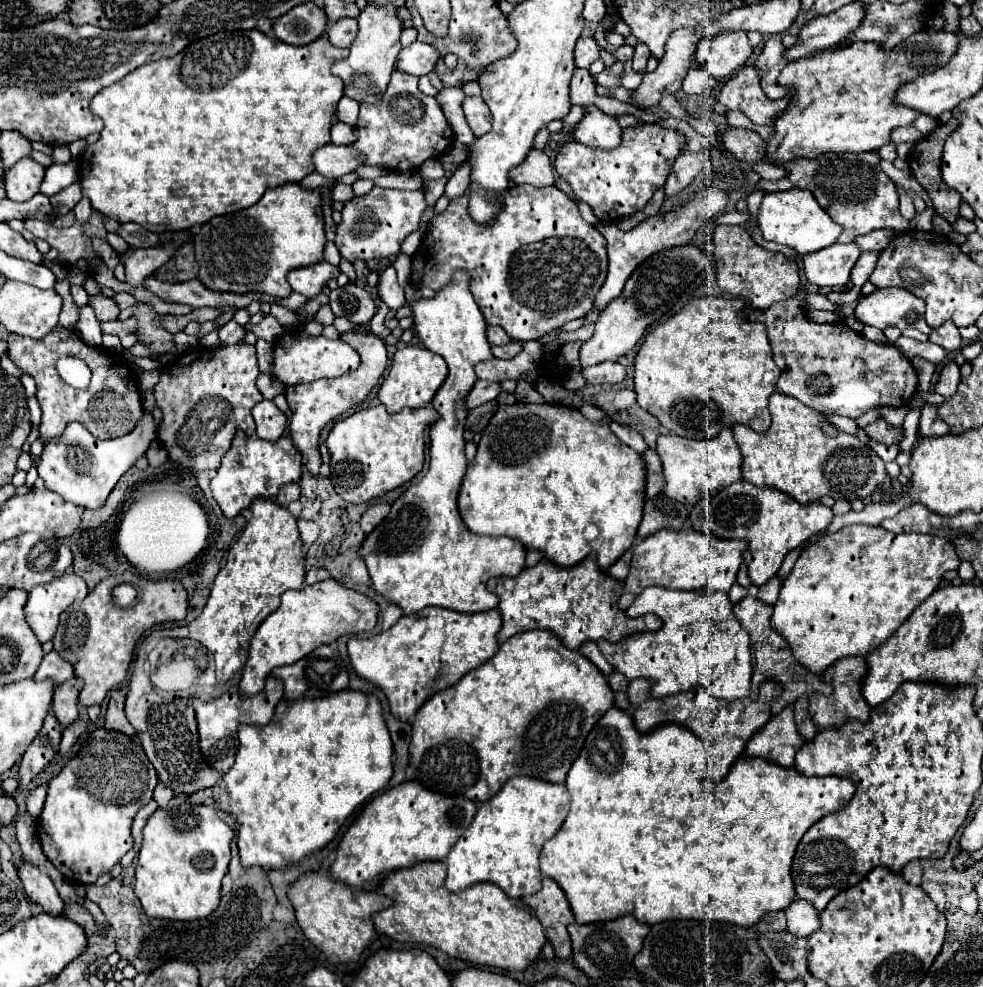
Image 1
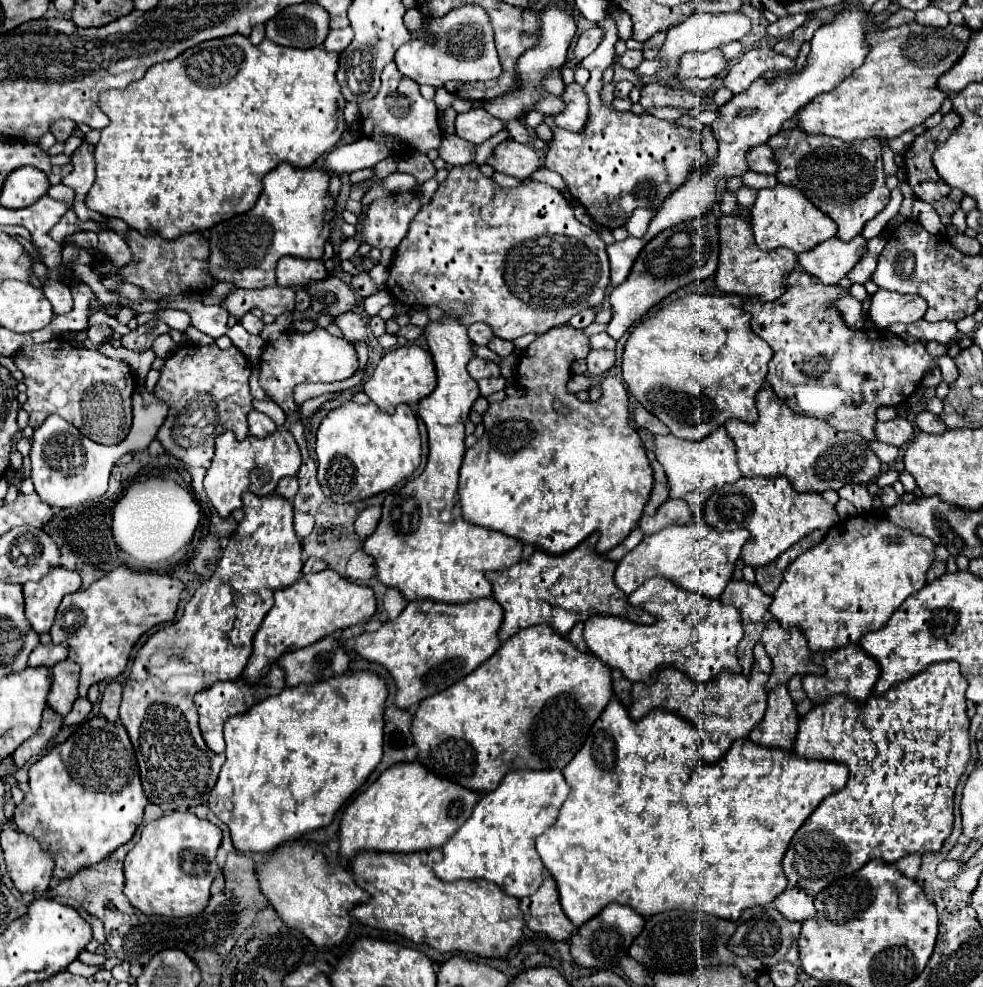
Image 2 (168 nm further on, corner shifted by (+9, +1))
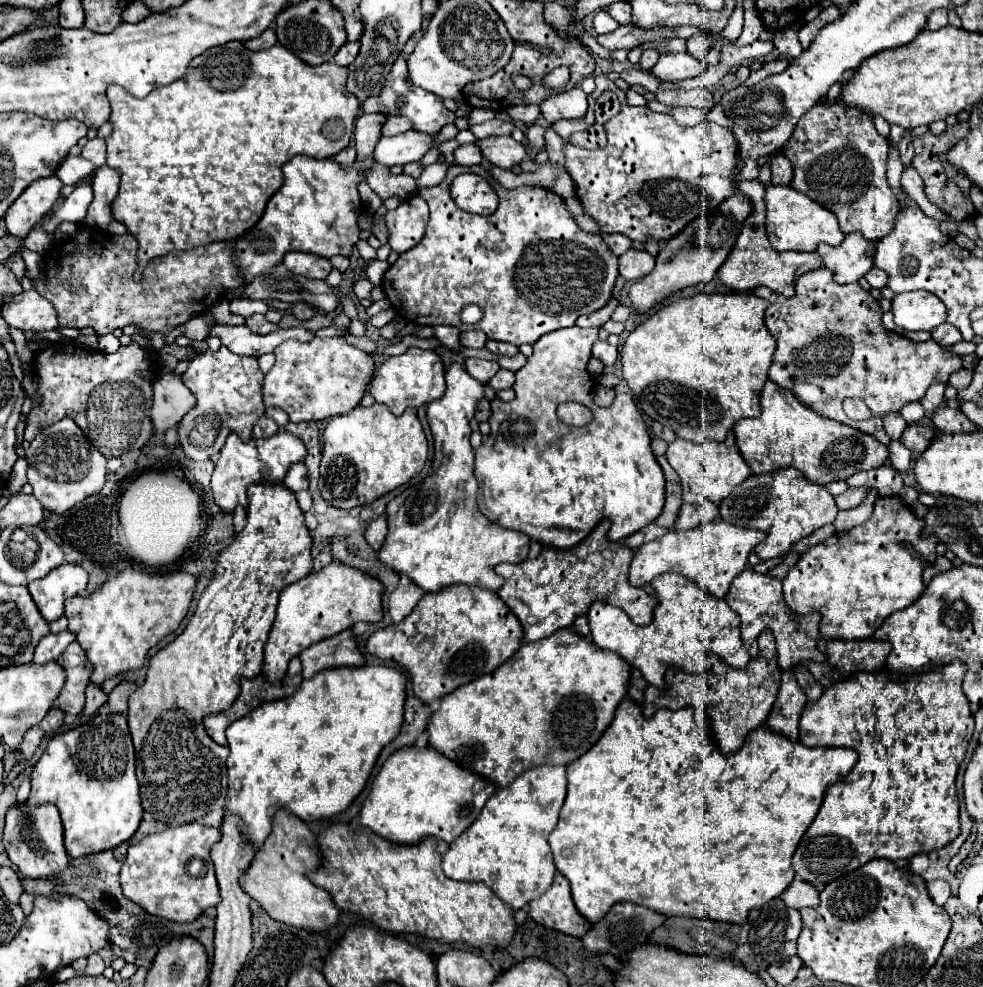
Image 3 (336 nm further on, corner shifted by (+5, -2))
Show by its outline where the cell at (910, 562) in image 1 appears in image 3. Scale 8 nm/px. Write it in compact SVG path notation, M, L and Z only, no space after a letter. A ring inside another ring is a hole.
M878 497L874 503L874 513L868 521L862 525L836 533L822 541L820 545L814 545L806 549L798 563L790 569L790 573L784 577L784 599L786 605L794 613L820 613L820 633L824 639L840 637L840 639L870 639L874 631L884 623L884 619L900 609L906 609L912 605L924 591L922 583L922 571L928 565L928 561L936 559L936 543L938 539L934 535L922 539L920 533L924 531L924 521L918 519L910 507L904 503L902 497ZM904 541L914 547L914 551L920 557L914 557L904 547Z

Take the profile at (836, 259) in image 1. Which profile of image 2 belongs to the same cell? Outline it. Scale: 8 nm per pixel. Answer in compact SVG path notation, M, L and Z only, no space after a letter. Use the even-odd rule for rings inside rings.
M856 236L850 242L840 242L838 238L830 238L828 242L816 246L816 250L800 254L798 264L804 272L818 278L822 284L836 284L862 258L864 250L866 250L866 240L862 236Z

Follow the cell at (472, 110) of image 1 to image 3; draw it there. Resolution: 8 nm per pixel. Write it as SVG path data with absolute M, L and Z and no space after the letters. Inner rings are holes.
M492 119L492 121L486 121L482 125L470 127L470 131L476 135L476 139L484 139L484 137L490 137L490 135L510 135L514 131L514 123Z

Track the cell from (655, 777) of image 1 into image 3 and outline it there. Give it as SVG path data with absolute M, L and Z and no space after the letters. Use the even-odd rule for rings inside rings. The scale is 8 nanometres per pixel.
M624 699L614 715L612 725L604 731L604 737L588 751L584 757L578 757L568 765L568 795L564 807L560 811L560 821L556 829L550 833L550 847L554 853L554 863L558 871L570 881L572 897L580 913L590 921L600 921L614 903L630 901L654 909L662 915L678 915L678 917L698 917L698 919L714 919L714 921L728 921L728 923L744 923L750 909L760 909L770 899L784 893L784 889L794 879L792 869L792 855L798 847L800 837L806 833L810 823L814 821L826 787L838 783L850 769L856 765L858 753L848 747L806 747L800 741L788 741L782 733L774 733L770 727L760 725L754 729L746 743L736 753L718 753L714 735L710 727L696 725L694 721L694 705L682 707L678 711L660 709L654 717L646 719L642 707L632 699Z

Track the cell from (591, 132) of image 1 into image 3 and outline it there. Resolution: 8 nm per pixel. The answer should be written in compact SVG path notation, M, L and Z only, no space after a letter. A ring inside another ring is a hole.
M574 87L570 91L544 99L544 103L540 103L540 109L548 123L556 123L558 119L584 117L584 113L588 109L588 101L586 101L584 91L580 87Z

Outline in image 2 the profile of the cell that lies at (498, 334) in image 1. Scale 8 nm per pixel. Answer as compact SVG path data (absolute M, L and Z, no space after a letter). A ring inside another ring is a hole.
M480 322L480 324L472 324L470 328L468 328L468 334L470 334L470 340L474 342L474 344L478 344L478 346L486 346L490 340L492 340L492 330L490 330L490 326L488 324L484 324L484 322Z

